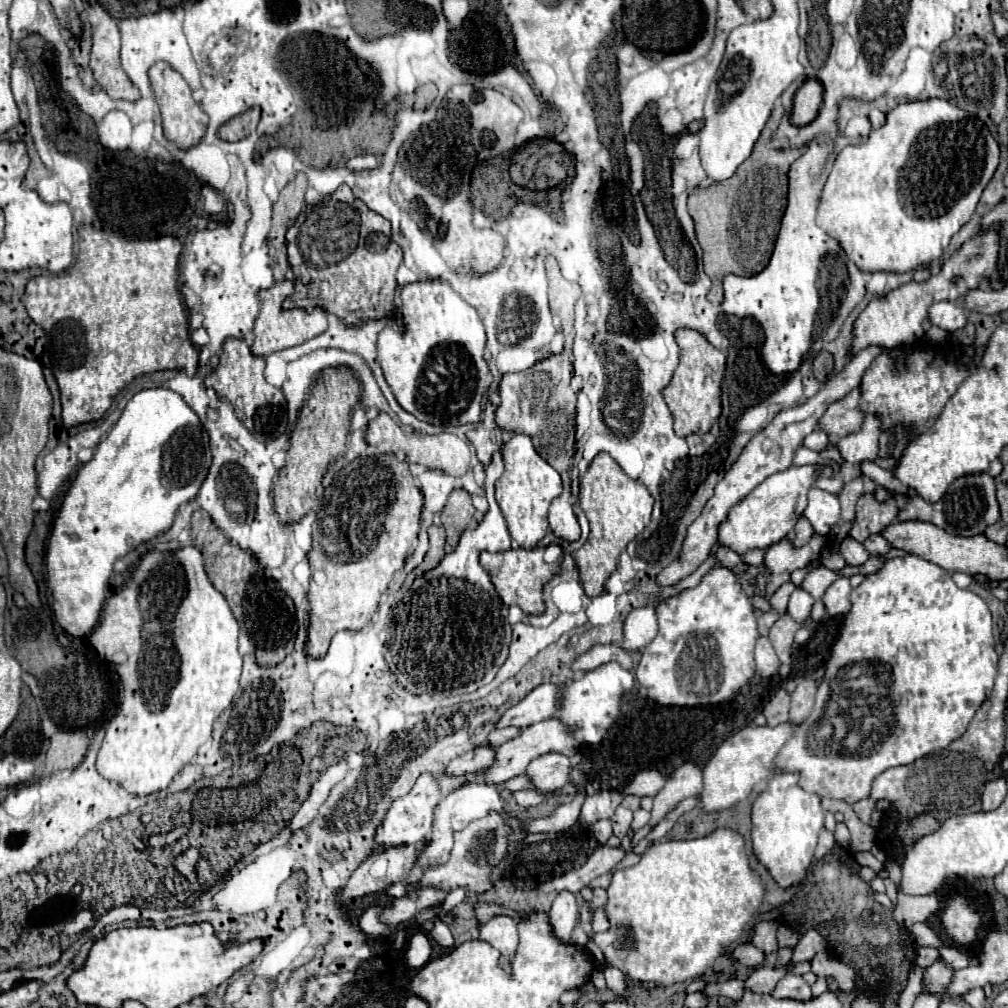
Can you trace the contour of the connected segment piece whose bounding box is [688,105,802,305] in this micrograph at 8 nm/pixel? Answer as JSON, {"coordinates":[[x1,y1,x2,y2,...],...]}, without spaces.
{"coordinates":[[780,105,772,111,770,121,766,123,766,129,762,131,762,137,756,141,752,155,738,167,738,171,726,179,726,181,718,181,710,187,696,187,690,191,688,195,688,211,696,223,696,237,698,243,704,251,704,271,706,275,712,279,712,289,708,293,708,301,718,305,722,301,722,277,726,273,734,273,734,275,756,275,760,273,772,255,774,249,774,241,780,229,780,219,782,213,786,209,786,193,788,193,788,167,792,161,796,161,802,153,798,153,798,149,794,151,776,151,776,149,768,149,766,143,770,141,772,131,778,127,780,121]]}

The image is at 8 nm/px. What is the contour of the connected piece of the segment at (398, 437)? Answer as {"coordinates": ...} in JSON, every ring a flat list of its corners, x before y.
{"coordinates":[[380,413,376,419,368,423,366,441,374,445,380,453,396,453,404,455,410,463,420,463,430,469,442,469,448,475,464,475,470,469,470,447,466,441,462,441,454,433,440,433,440,435,428,435,428,433,406,433,388,413]]}

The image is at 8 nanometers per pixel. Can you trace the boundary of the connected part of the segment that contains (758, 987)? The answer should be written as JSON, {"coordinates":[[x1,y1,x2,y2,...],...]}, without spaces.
{"coordinates":[[756,967,754,973,746,979,746,987,754,993,772,993,776,983,786,975,786,969]]}

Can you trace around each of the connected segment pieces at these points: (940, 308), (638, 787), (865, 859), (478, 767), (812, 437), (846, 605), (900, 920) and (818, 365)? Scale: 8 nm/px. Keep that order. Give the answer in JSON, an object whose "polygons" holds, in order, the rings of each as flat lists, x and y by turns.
{"polygons":[[[940,301,940,303,930,305,928,319,932,325,936,325,948,333,962,329,968,321,966,311,962,311,962,307,958,303,952,303,952,301]],[[646,769,646,771,640,771,624,789,624,793,630,793,630,795,638,795,638,797,654,797,666,783,666,777,658,771,658,769]],[[868,851,856,853,854,857,856,857,856,861,858,861,860,865,868,865,868,867,872,867,874,871,880,871,880,869,882,869,882,863,880,863,872,853,868,853]],[[482,745,482,747,476,747,456,759,452,759,448,763,448,767,444,769,444,773,450,777,460,777,460,775,468,777,468,775,474,775,474,773,486,769,492,763,492,759,494,759,494,749]],[[816,429,814,433,810,433,806,439,804,439,804,447,812,449,812,451,822,451,828,447,828,435,824,435,820,429]],[[840,577,828,587,828,591,824,593,824,605,832,617,846,615,850,611,850,591,852,587,846,577]],[[898,891,898,905,892,911,892,919,898,925,910,927,940,913,942,907,944,901,940,895,904,895]],[[820,351,814,359,814,373,820,381,826,381,828,373,832,369,832,361,830,361,830,353,828,351]]]}

